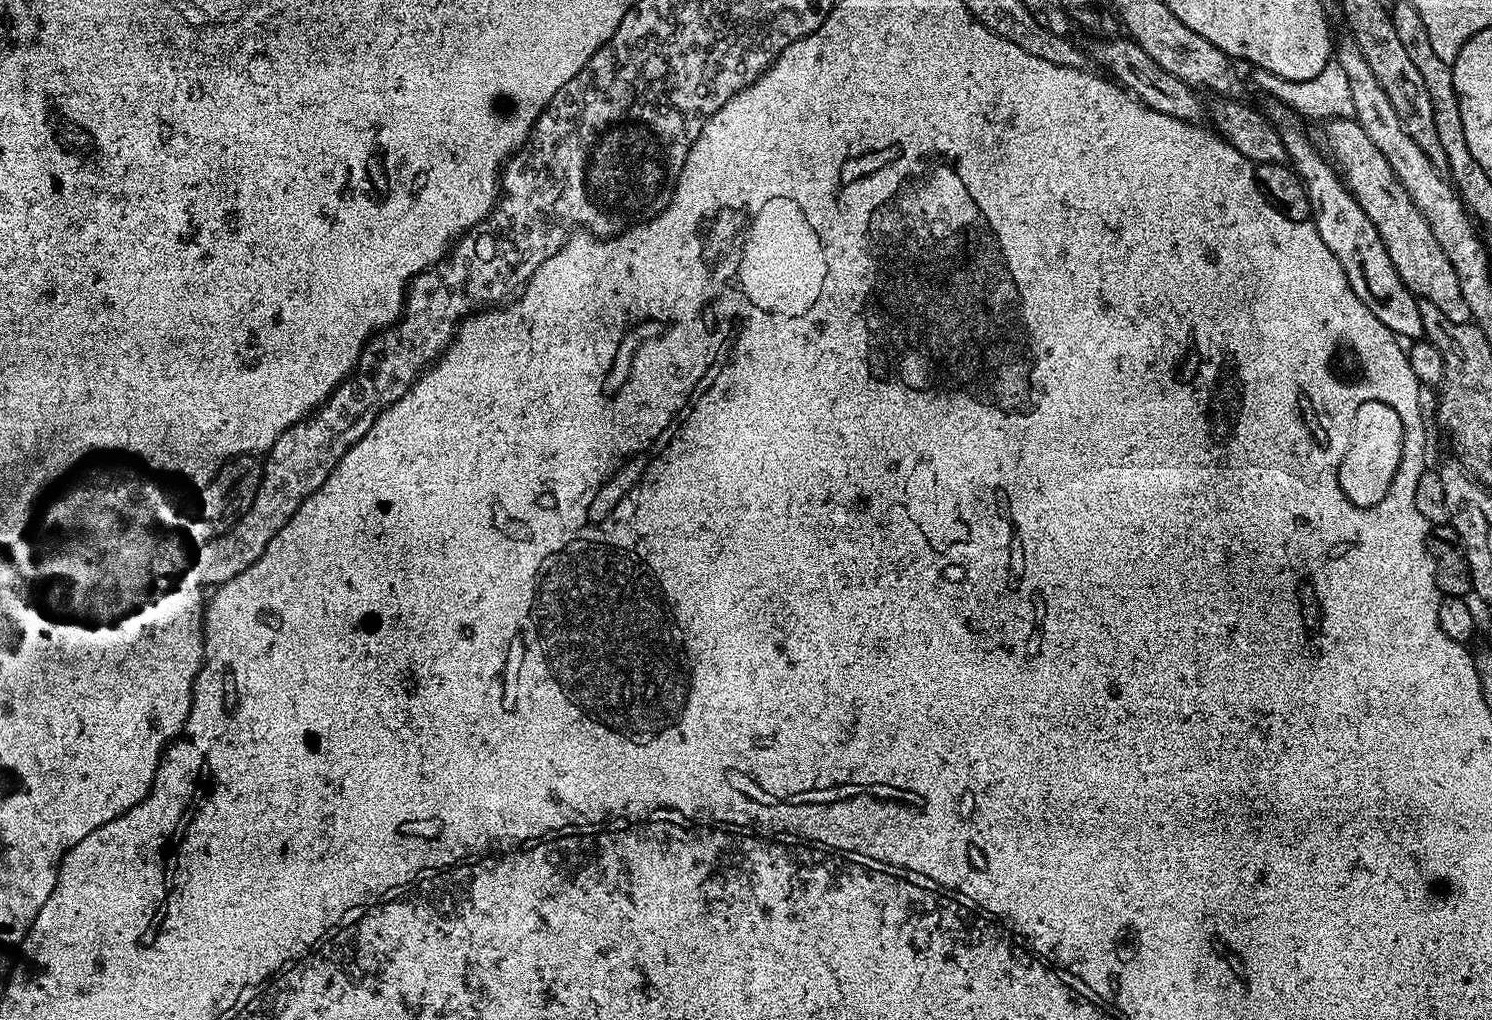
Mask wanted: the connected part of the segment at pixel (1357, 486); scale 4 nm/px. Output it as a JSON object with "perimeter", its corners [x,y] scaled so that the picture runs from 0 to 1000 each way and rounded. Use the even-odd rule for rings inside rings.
{"perimeter":[[[919,392],[910,398],[905,416],[905,431],[897,455],[897,478],[909,498],[918,498],[926,492],[931,482],[939,451],[941,419],[939,408],[930,395]]]}

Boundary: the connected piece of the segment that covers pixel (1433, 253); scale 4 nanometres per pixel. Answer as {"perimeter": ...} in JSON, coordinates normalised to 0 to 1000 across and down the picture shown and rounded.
{"perimeter":[[[889,118],[884,123],[884,144],[893,165],[898,170],[903,188],[913,202],[916,214],[921,218],[926,237],[930,242],[932,257],[934,257],[934,265],[937,265],[937,273],[946,285],[947,290],[956,296],[961,296],[972,316],[983,318],[987,314],[985,300],[983,300],[983,292],[980,292],[980,280],[977,280],[977,269],[975,261],[972,261],[972,253],[964,241],[964,233],[961,233],[961,225],[956,218],[956,214],[948,202],[945,190],[942,190],[942,182],[932,167],[932,159],[926,152],[926,147],[918,139],[916,127],[909,119]]]}

